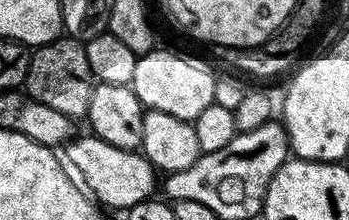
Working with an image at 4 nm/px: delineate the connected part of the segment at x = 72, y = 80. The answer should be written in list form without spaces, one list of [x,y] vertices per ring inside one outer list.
[[[59,37],[50,43],[41,44],[31,54],[24,90],[36,101],[44,101],[44,105],[57,109],[68,118],[82,121],[86,119],[88,105],[92,105],[95,82],[85,46],[79,40]]]

